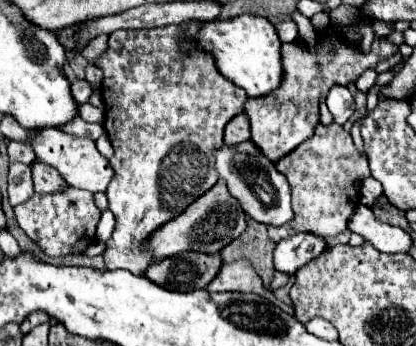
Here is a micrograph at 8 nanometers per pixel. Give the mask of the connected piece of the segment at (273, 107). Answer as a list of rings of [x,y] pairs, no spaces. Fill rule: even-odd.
[[[373,22],[375,26],[375,40],[369,54],[361,54],[357,46],[343,40],[339,30],[327,28],[319,34],[339,34],[335,56],[329,58],[327,52],[317,44],[317,52],[313,54],[305,44],[283,44],[281,56],[283,56],[283,70],[285,80],[281,88],[275,92],[261,96],[261,98],[249,98],[245,104],[245,114],[249,116],[251,124],[251,140],[265,152],[265,156],[271,162],[277,162],[281,156],[289,154],[293,148],[297,148],[301,142],[305,142],[311,134],[315,124],[319,122],[319,98],[329,92],[333,84],[349,84],[351,80],[357,80],[359,74],[367,68],[375,68],[379,60],[385,60],[397,52],[395,44],[389,44],[383,40],[391,32],[391,24],[385,22]],[[317,64],[321,68],[317,68]]]

